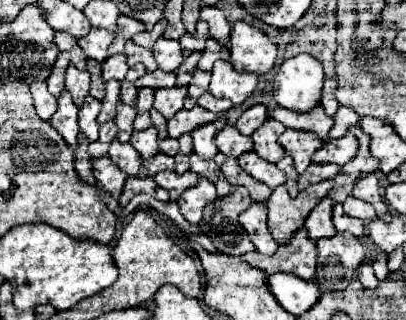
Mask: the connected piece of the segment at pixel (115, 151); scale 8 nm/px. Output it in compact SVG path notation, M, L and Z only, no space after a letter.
M117 139L111 143L107 157L127 175L137 175L141 163L143 163L143 159L139 159L139 155L135 155L135 149L129 143L119 143Z

